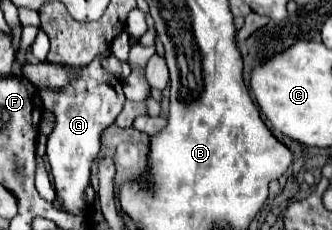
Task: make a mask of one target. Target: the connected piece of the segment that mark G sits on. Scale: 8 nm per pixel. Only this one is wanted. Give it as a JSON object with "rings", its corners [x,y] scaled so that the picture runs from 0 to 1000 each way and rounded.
{"rings":[[[337,217],[307,226],[307,243],[289,243],[277,278],[235,296],[235,339],[211,348],[175,400],[127,400],[133,470],[169,496],[169,548],[145,591],[145,687],[163,757],[169,843],[175,861],[187,861],[187,887],[205,930],[253,930],[259,878],[247,843],[253,817],[271,800],[271,730],[295,696],[301,583],[313,557],[343,539],[380,435],[367,400],[367,348],[331,322],[301,278],[325,243],[337,243]]]}

